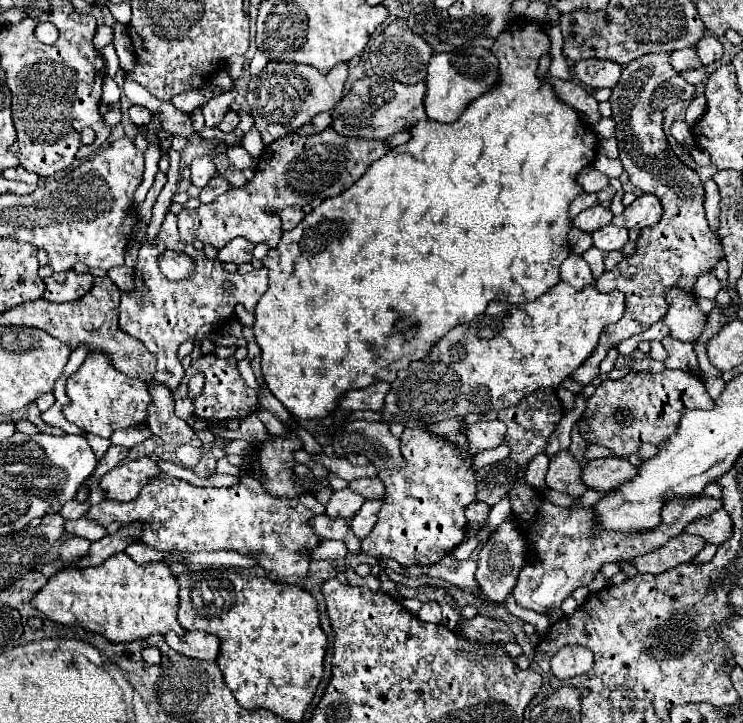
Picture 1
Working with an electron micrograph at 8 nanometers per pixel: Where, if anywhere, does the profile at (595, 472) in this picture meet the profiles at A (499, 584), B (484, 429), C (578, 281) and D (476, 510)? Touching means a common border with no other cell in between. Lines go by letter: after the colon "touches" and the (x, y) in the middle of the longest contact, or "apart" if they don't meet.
A: apart
B: apart
C: apart
D: apart

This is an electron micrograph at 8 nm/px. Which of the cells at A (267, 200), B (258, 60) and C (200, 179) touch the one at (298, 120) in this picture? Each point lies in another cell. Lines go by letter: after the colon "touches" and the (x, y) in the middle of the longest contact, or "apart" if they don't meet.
A: touches (279, 138)
B: touches (260, 70)
C: apart

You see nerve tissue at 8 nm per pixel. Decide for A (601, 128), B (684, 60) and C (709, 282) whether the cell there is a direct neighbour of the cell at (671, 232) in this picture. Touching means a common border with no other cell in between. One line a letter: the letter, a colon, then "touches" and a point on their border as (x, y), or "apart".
A: touches (615, 125)
B: touches (671, 63)
C: touches (698, 276)

